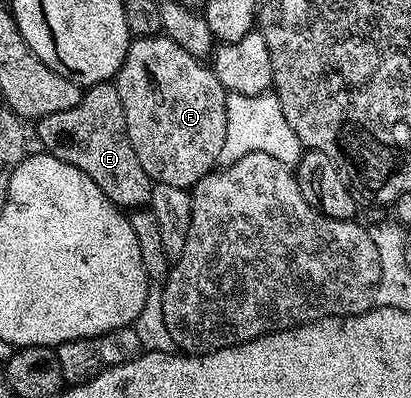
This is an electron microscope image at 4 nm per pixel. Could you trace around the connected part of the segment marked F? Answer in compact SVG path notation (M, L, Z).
M166 35L132 38L125 61L113 82L117 97L121 97L121 109L127 126L127 140L141 161L141 169L153 181L168 183L174 187L190 189L211 171L216 170L221 157L221 145L225 143L227 124L227 95L217 81L214 70L196 56L185 53Z

